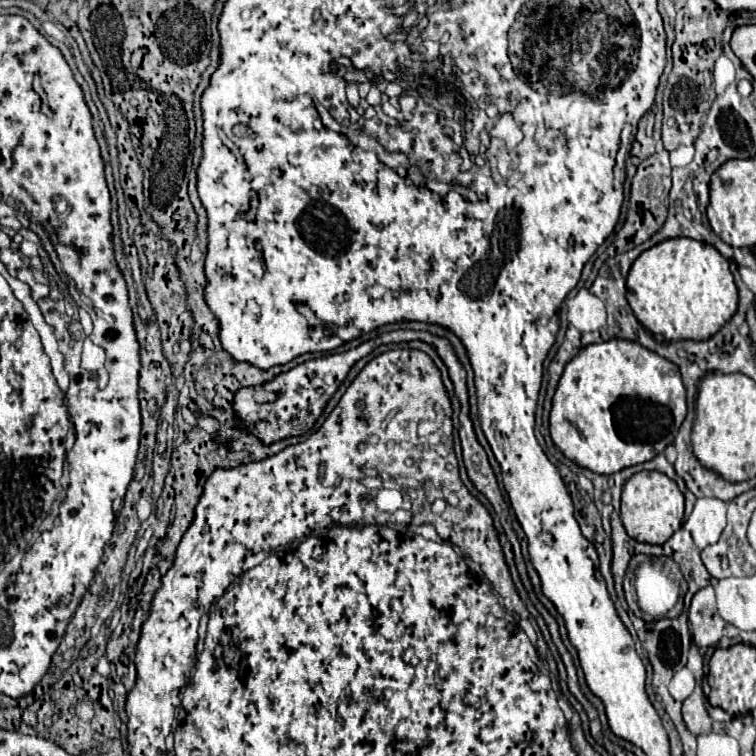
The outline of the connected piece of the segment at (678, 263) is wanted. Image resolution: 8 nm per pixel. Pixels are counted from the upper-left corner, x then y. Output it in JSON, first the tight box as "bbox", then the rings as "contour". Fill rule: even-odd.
{"bbox":[627,238,737,340],"contour":[[[671,238],[645,250],[631,266],[627,276],[627,302],[637,320],[655,336],[673,340],[709,340],[737,312],[737,286],[729,262],[711,246],[691,238]]]}

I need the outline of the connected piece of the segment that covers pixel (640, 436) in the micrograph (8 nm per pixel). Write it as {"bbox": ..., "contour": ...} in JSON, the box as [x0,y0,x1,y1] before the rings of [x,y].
{"bbox":[549,338,686,476],"contour":[[[613,338],[601,344],[589,344],[571,358],[555,390],[549,422],[555,446],[569,460],[581,468],[609,476],[661,454],[669,444],[673,444],[686,414],[686,390],[681,384],[679,368],[637,342]]]}

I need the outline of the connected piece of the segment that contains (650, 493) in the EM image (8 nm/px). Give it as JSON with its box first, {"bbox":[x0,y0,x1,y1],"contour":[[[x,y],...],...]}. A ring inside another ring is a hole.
{"bbox":[621,472,683,544],"contour":[[[637,472],[623,486],[621,520],[627,534],[645,544],[665,544],[683,522],[683,494],[677,484],[661,472]]]}

